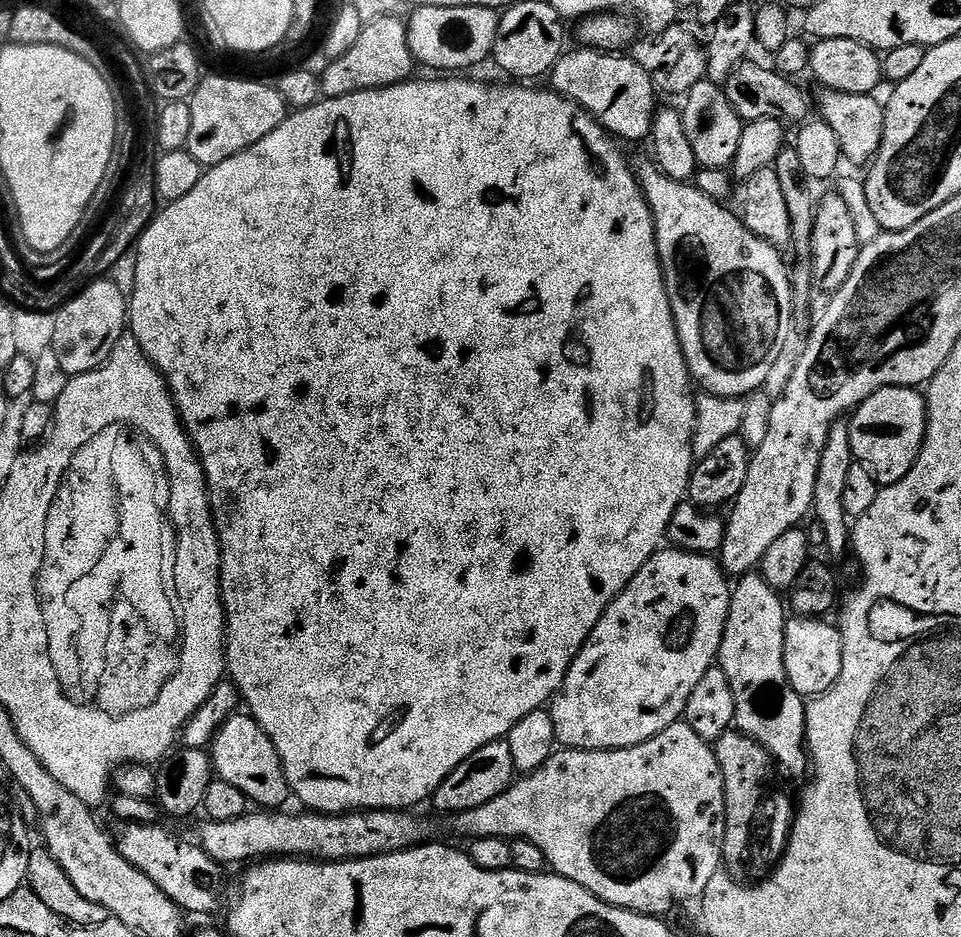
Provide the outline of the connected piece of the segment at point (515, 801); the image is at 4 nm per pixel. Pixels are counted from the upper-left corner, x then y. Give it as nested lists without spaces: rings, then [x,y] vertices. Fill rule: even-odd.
[[[683,722],[672,724],[662,734],[650,738],[633,748],[619,748],[609,752],[591,752],[577,748],[564,748],[552,753],[552,757],[537,772],[521,775],[498,798],[486,802],[486,806],[478,806],[469,812],[457,812],[451,817],[448,828],[456,836],[468,836],[472,840],[478,838],[494,838],[503,836],[512,840],[529,840],[546,854],[548,868],[555,875],[565,876],[567,880],[578,882],[586,890],[590,890],[600,900],[625,908],[631,912],[640,912],[643,916],[663,917],[664,912],[684,904],[687,900],[703,897],[706,886],[710,886],[710,878],[714,878],[722,868],[722,849],[724,846],[724,783],[722,770],[718,766],[715,747],[709,741],[698,738],[694,730]]]

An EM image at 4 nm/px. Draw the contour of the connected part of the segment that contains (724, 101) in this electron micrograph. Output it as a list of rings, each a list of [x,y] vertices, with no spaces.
[[[707,78],[702,79],[689,90],[684,102],[684,108],[680,112],[682,126],[685,127],[686,139],[694,150],[697,165],[700,168],[731,169],[738,154],[738,142],[742,142],[745,121],[740,119],[734,106],[730,106],[723,87],[711,84]]]

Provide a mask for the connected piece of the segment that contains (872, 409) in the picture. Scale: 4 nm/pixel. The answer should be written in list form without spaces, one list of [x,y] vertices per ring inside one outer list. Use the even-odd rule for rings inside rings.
[[[880,388],[862,402],[850,416],[850,446],[855,463],[866,466],[877,484],[887,486],[906,478],[924,445],[928,425],[928,401],[923,391],[914,388]]]

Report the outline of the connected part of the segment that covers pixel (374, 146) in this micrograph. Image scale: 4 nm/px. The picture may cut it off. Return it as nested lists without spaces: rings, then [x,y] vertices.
[[[409,78],[409,79],[407,79],[407,80],[405,80],[405,81],[404,81],[404,83],[403,83],[403,84],[392,84],[392,85],[391,85],[391,86],[389,86],[389,88],[371,88],[371,89],[370,89],[370,90],[362,90],[362,91],[361,91],[361,92],[355,92],[355,93],[354,93],[354,94],[346,94],[346,95],[345,95],[345,96],[333,96],[333,97],[331,97],[331,98],[324,98],[324,99],[321,99],[321,100],[320,100],[320,101],[319,101],[319,102],[318,102],[318,103],[317,103],[317,104],[315,104],[315,105],[314,105],[314,106],[310,106],[310,107],[309,107],[309,108],[302,108],[302,109],[299,109],[299,110],[296,110],[296,111],[293,111],[293,112],[292,112],[292,113],[291,113],[291,114],[289,114],[289,115],[287,115],[287,116],[285,116],[285,118],[284,118],[284,121],[283,121],[283,122],[282,122],[282,123],[281,123],[281,124],[279,124],[279,126],[278,126],[278,127],[276,127],[276,128],[275,128],[275,129],[274,129],[274,130],[273,130],[273,131],[272,131],[272,132],[271,132],[271,133],[270,133],[270,134],[266,134],[266,138],[262,138],[262,139],[261,139],[261,140],[260,140],[260,141],[259,141],[259,142],[258,142],[258,143],[257,143],[257,144],[255,144],[255,145],[254,145],[254,146],[250,146],[250,147],[249,147],[249,148],[247,148],[247,149],[246,149],[246,150],[242,150],[242,151],[241,151],[241,152],[239,152],[239,153],[238,153],[238,154],[234,154],[234,158],[226,158],[226,162],[222,162],[222,163],[221,163],[221,164],[215,164],[215,166],[213,166],[213,167],[212,167],[212,168],[210,168],[210,169],[207,169],[207,171],[205,171],[205,172],[204,172],[204,173],[203,173],[203,175],[201,175],[201,177],[200,177],[200,181],[199,181],[199,182],[198,182],[198,186],[194,186],[194,190],[190,190],[190,194],[186,194],[186,198],[178,198],[178,199],[177,199],[177,200],[174,200],[174,201],[171,201],[171,203],[169,203],[169,204],[168,204],[168,205],[167,205],[167,207],[165,207],[165,208],[168,208],[168,209],[166,209],[166,210],[165,210],[165,212],[164,212],[164,213],[162,213],[162,214],[161,214],[161,216],[160,216],[160,217],[158,217],[158,218],[157,218],[157,220],[156,220],[156,217],[155,217],[155,219],[153,219],[153,220],[152,220],[152,221],[151,221],[151,223],[149,223],[149,225],[148,225],[148,228],[147,228],[147,230],[146,230],[146,231],[145,231],[145,232],[144,232],[144,233],[142,233],[142,234],[141,234],[141,236],[140,236],[140,239],[139,239],[139,240],[137,240],[137,241],[136,241],[136,243],[135,243],[135,245],[134,245],[134,257],[135,257],[135,256],[136,256],[136,273],[134,273],[134,274],[133,274],[133,276],[132,276],[132,292],[131,292],[131,288],[130,288],[130,307],[129,307],[129,310],[128,310],[128,319],[129,319],[129,321],[130,321],[130,332],[131,332],[131,335],[133,335],[133,336],[135,336],[135,338],[136,338],[136,340],[137,340],[137,342],[139,342],[139,344],[140,344],[140,345],[141,345],[141,346],[142,346],[142,350],[143,350],[143,351],[144,351],[144,352],[145,352],[145,353],[146,353],[146,354],[147,354],[147,356],[148,356],[148,361],[149,361],[149,362],[151,362],[151,364],[153,364],[153,366],[155,366],[155,367],[156,367],[156,368],[157,368],[157,369],[158,369],[158,370],[159,370],[159,372],[161,372],[161,374],[163,374],[163,376],[164,376],[164,381],[165,381],[165,382],[167,382],[167,383],[168,383],[168,391],[169,391],[169,392],[171,392],[171,394],[172,394],[172,401],[173,401],[173,402],[174,402],[174,403],[175,403],[175,404],[176,404],[176,410],[177,410],[177,412],[179,412],[179,414],[180,414],[180,420],[181,420],[181,421],[182,421],[182,423],[184,423],[184,431],[185,431],[185,432],[187,432],[187,434],[188,434],[188,439],[189,439],[189,440],[191,440],[191,441],[192,441],[192,447],[193,447],[193,448],[195,448],[195,449],[196,449],[196,454],[197,454],[197,456],[199,456],[199,457],[200,457],[200,465],[201,465],[201,466],[202,466],[202,470],[203,470],[203,471],[204,471],[204,477],[205,477],[205,478],[206,478],[206,482],[207,482],[207,483],[208,483],[208,501],[209,501],[209,502],[210,502],[210,506],[211,506],[211,507],[212,507],[212,520],[213,520],[213,521],[214,521],[214,522],[215,522],[215,523],[216,523],[216,533],[217,533],[217,534],[218,534],[218,538],[219,538],[219,539],[220,539],[220,601],[221,601],[221,602],[222,602],[222,603],[223,603],[223,604],[224,604],[224,622],[225,622],[225,625],[226,625],[226,672],[227,672],[227,675],[228,675],[228,676],[229,676],[229,677],[230,677],[230,679],[231,679],[231,681],[232,681],[232,683],[233,683],[233,684],[235,684],[235,686],[236,686],[236,689],[237,689],[237,690],[239,690],[239,692],[240,692],[240,698],[241,698],[241,701],[243,701],[243,703],[244,703],[244,704],[245,704],[245,705],[246,705],[246,708],[247,708],[247,704],[248,704],[248,708],[249,708],[249,709],[248,709],[248,708],[247,708],[247,711],[248,711],[248,712],[249,712],[249,713],[250,713],[250,715],[251,715],[251,717],[252,717],[252,719],[253,719],[253,720],[256,720],[256,721],[257,721],[257,722],[258,722],[258,726],[262,726],[262,730],[263,730],[263,731],[264,731],[264,733],[265,733],[265,734],[267,734],[267,735],[268,735],[268,737],[269,737],[269,738],[270,738],[270,742],[274,742],[274,746],[275,746],[275,747],[276,747],[276,749],[277,749],[277,750],[278,750],[278,754],[279,754],[279,755],[280,755],[280,761],[281,761],[281,762],[282,762],[282,766],[283,766],[283,767],[284,767],[284,773],[285,773],[285,774],[286,774],[286,778],[287,778],[287,779],[288,779],[288,786],[289,786],[289,789],[290,789],[290,792],[291,792],[291,795],[292,795],[292,796],[293,796],[293,797],[295,797],[295,799],[296,799],[296,796],[297,796],[297,798],[298,798],[298,799],[300,799],[300,800],[301,800],[301,802],[302,802],[302,803],[304,803],[304,804],[301,804],[301,805],[303,805],[303,807],[304,807],[304,808],[305,808],[305,809],[308,809],[308,810],[311,810],[311,811],[313,811],[313,812],[327,812],[327,813],[329,813],[329,814],[343,814],[343,813],[346,813],[346,812],[358,812],[358,811],[361,811],[361,810],[375,810],[375,809],[377,809],[377,808],[386,808],[386,809],[389,809],[389,810],[412,810],[412,809],[415,809],[415,807],[414,807],[414,806],[415,806],[415,804],[420,804],[420,803],[422,803],[422,802],[423,802],[423,800],[428,800],[428,801],[431,801],[431,800],[432,800],[432,799],[433,799],[433,797],[435,797],[435,795],[436,795],[436,791],[437,791],[437,790],[438,790],[438,786],[442,786],[442,782],[443,782],[443,781],[444,781],[444,780],[445,780],[445,779],[446,779],[446,778],[447,778],[447,777],[448,777],[448,776],[449,776],[449,775],[450,775],[450,774],[451,774],[451,772],[453,772],[453,770],[454,770],[454,769],[455,769],[455,768],[456,768],[456,767],[458,767],[458,765],[460,765],[460,764],[461,764],[461,763],[462,763],[462,762],[466,762],[466,758],[470,758],[470,754],[474,754],[474,753],[475,753],[475,752],[476,752],[476,751],[477,751],[477,750],[478,750],[478,749],[480,749],[480,748],[481,748],[481,747],[482,747],[482,746],[486,746],[486,745],[487,745],[487,744],[489,744],[489,743],[490,743],[490,742],[494,742],[494,741],[495,741],[495,740],[503,740],[503,739],[505,739],[505,737],[507,737],[507,734],[508,734],[508,731],[510,731],[510,729],[512,729],[512,728],[513,728],[513,727],[514,727],[514,726],[515,726],[515,724],[517,724],[517,723],[518,723],[518,722],[522,722],[522,718],[526,718],[526,714],[530,714],[530,713],[531,713],[531,712],[538,712],[538,711],[541,711],[541,709],[543,709],[543,708],[544,708],[544,707],[545,707],[545,705],[547,705],[547,704],[548,704],[548,703],[549,703],[549,701],[551,701],[551,699],[552,699],[552,697],[553,697],[553,696],[555,696],[555,694],[556,694],[556,692],[557,692],[557,690],[559,690],[559,689],[560,689],[560,687],[561,687],[561,686],[562,686],[562,682],[563,682],[563,681],[564,681],[564,679],[565,679],[565,678],[566,678],[566,674],[567,674],[567,673],[568,673],[568,671],[569,671],[569,670],[570,670],[570,666],[571,666],[571,665],[572,665],[572,663],[573,663],[573,662],[574,662],[574,658],[575,658],[575,657],[576,657],[576,655],[577,655],[577,654],[578,654],[578,650],[582,650],[582,646],[583,646],[583,645],[584,645],[584,643],[585,643],[585,642],[586,642],[586,638],[590,638],[590,634],[591,634],[591,633],[592,633],[592,631],[593,631],[593,630],[594,630],[594,626],[598,626],[598,622],[599,622],[599,621],[600,621],[600,619],[601,619],[601,618],[602,618],[602,614],[603,614],[603,613],[604,613],[604,611],[606,611],[606,609],[607,609],[607,608],[608,608],[608,607],[609,607],[609,606],[610,606],[610,602],[614,602],[614,598],[618,598],[618,594],[622,594],[622,590],[626,590],[626,586],[627,586],[627,585],[628,585],[628,584],[629,584],[629,582],[631,582],[631,580],[632,580],[632,579],[634,579],[634,577],[635,577],[635,576],[636,576],[636,575],[637,575],[637,574],[638,574],[638,570],[642,570],[642,566],[646,566],[646,562],[647,562],[647,561],[648,561],[648,559],[650,559],[650,558],[651,558],[651,557],[652,557],[652,555],[654,555],[654,553],[656,553],[656,552],[659,552],[659,551],[660,551],[660,549],[661,549],[661,547],[662,547],[662,545],[663,545],[663,544],[664,544],[664,543],[665,543],[665,540],[666,540],[666,537],[667,537],[667,534],[668,534],[668,527],[669,527],[669,526],[670,526],[670,518],[674,518],[674,510],[678,510],[678,506],[679,506],[679,505],[680,505],[680,504],[682,504],[682,503],[685,503],[685,500],[686,500],[686,497],[687,497],[687,495],[688,495],[688,483],[689,483],[689,482],[690,482],[690,478],[691,478],[691,477],[692,477],[692,470],[693,470],[693,467],[694,467],[694,457],[693,457],[693,455],[692,455],[692,435],[693,435],[693,434],[694,434],[694,426],[695,426],[695,425],[696,425],[696,396],[695,396],[695,395],[694,395],[694,391],[693,391],[693,392],[692,392],[692,388],[693,388],[693,389],[694,389],[694,381],[693,381],[693,379],[692,379],[692,377],[691,377],[691,376],[689,376],[689,374],[688,374],[688,367],[687,367],[687,366],[686,366],[686,358],[685,358],[685,357],[684,357],[684,355],[683,355],[683,354],[682,354],[682,346],[681,346],[681,345],[680,345],[680,343],[679,343],[679,342],[678,342],[678,330],[677,330],[677,329],[676,329],[676,323],[675,323],[675,322],[674,322],[674,314],[673,314],[673,313],[672,313],[672,311],[671,311],[671,310],[670,310],[670,302],[669,302],[669,301],[668,301],[668,295],[667,295],[667,294],[666,294],[666,286],[665,286],[665,285],[664,285],[664,275],[663,275],[663,274],[662,274],[662,266],[661,266],[661,265],[660,265],[660,259],[659,259],[659,258],[658,258],[658,248],[657,248],[657,246],[656,246],[656,231],[655,231],[655,230],[654,230],[654,220],[653,220],[653,218],[652,218],[652,211],[651,211],[651,210],[650,210],[650,208],[649,208],[649,206],[648,206],[648,203],[647,203],[647,202],[646,202],[646,198],[645,198],[645,197],[644,197],[644,191],[642,191],[642,190],[641,190],[641,188],[640,188],[640,182],[639,182],[639,179],[638,179],[638,176],[637,176],[637,173],[636,173],[636,172],[635,172],[635,171],[634,171],[634,168],[631,168],[631,166],[630,166],[630,165],[628,165],[628,164],[627,164],[627,162],[626,162],[626,161],[624,161],[624,156],[623,156],[623,154],[622,154],[622,153],[620,153],[620,152],[619,152],[619,150],[618,150],[618,149],[616,149],[616,144],[617,144],[617,141],[616,141],[616,140],[615,140],[615,139],[613,139],[613,137],[612,137],[612,136],[611,136],[611,135],[609,135],[609,133],[607,133],[607,132],[605,132],[605,130],[604,130],[604,128],[603,128],[603,127],[602,127],[602,125],[600,125],[600,124],[599,124],[599,123],[598,123],[598,121],[597,121],[597,120],[596,120],[596,119],[595,119],[595,118],[594,118],[594,117],[592,117],[592,115],[591,115],[591,114],[589,114],[589,112],[588,112],[588,111],[586,111],[586,110],[585,110],[585,108],[579,108],[579,107],[578,107],[578,105],[576,105],[576,103],[574,103],[574,102],[573,102],[573,101],[572,101],[572,100],[570,100],[570,99],[568,99],[568,97],[566,97],[566,96],[560,96],[560,95],[558,95],[558,93],[556,93],[556,92],[554,92],[554,91],[551,91],[551,90],[545,90],[545,92],[535,92],[535,90],[534,90],[534,89],[532,89],[532,88],[535,88],[535,87],[532,87],[532,86],[512,86],[512,87],[516,87],[516,88],[503,88],[503,86],[502,86],[502,85],[500,85],[500,84],[479,84],[479,82],[478,82],[478,81],[476,81],[476,80],[460,80],[460,79],[464,79],[464,78],[436,78],[436,79],[440,79],[440,80],[416,80],[416,79],[417,79],[417,78]]]

